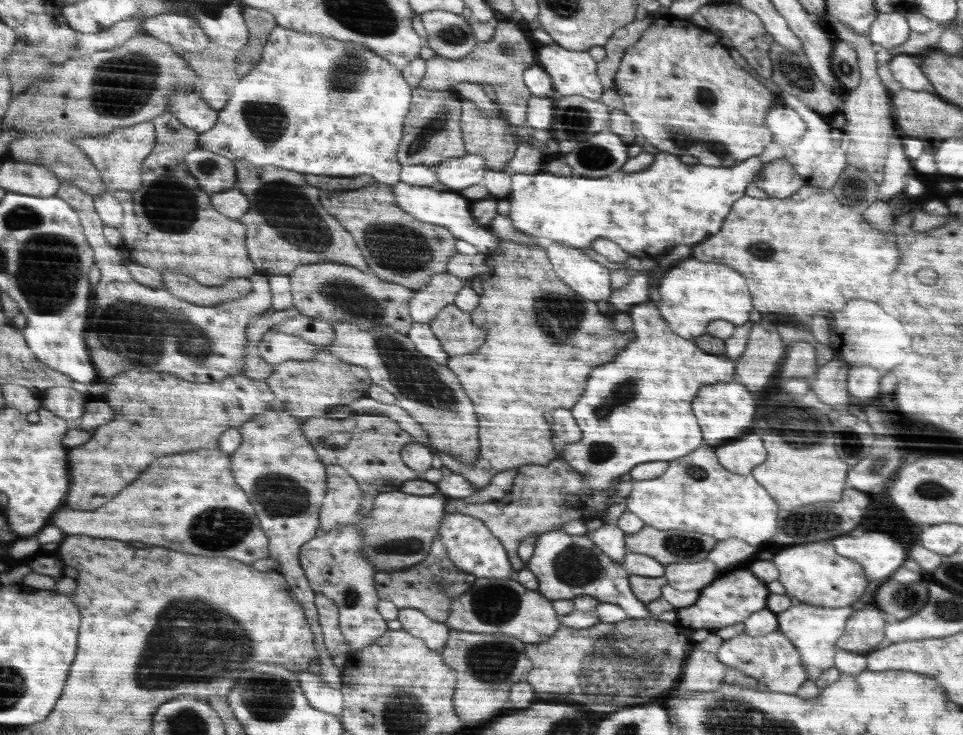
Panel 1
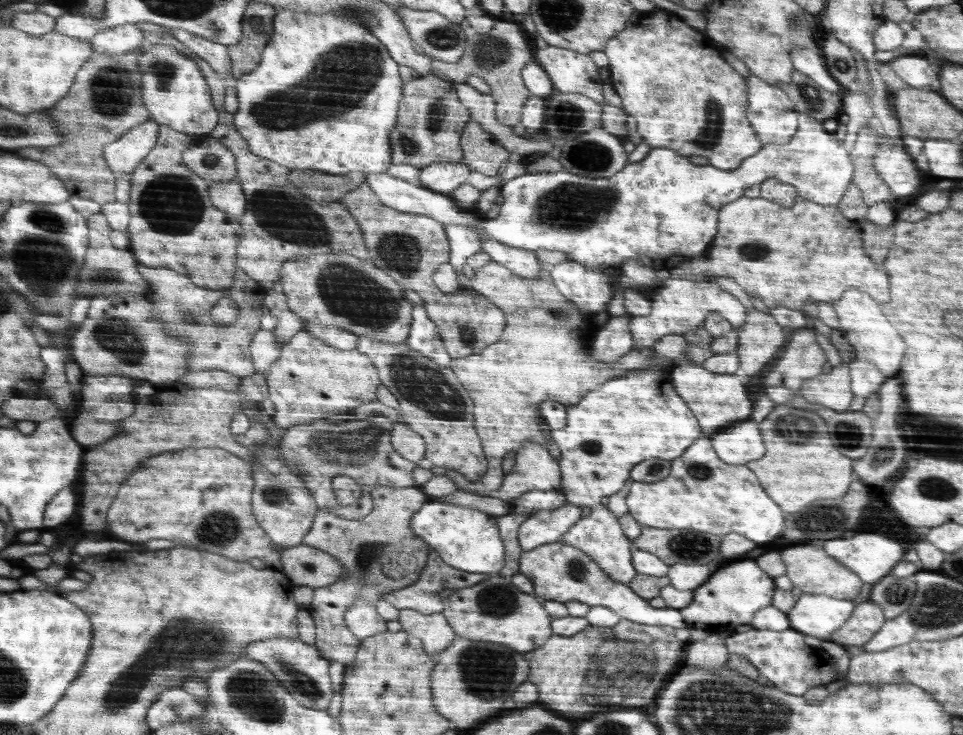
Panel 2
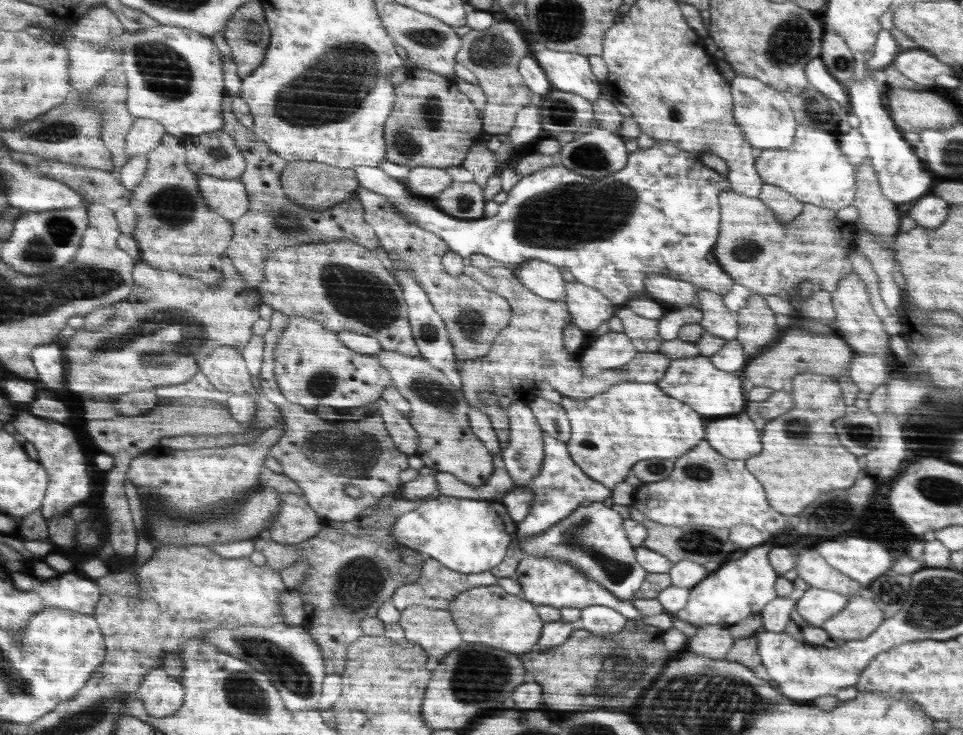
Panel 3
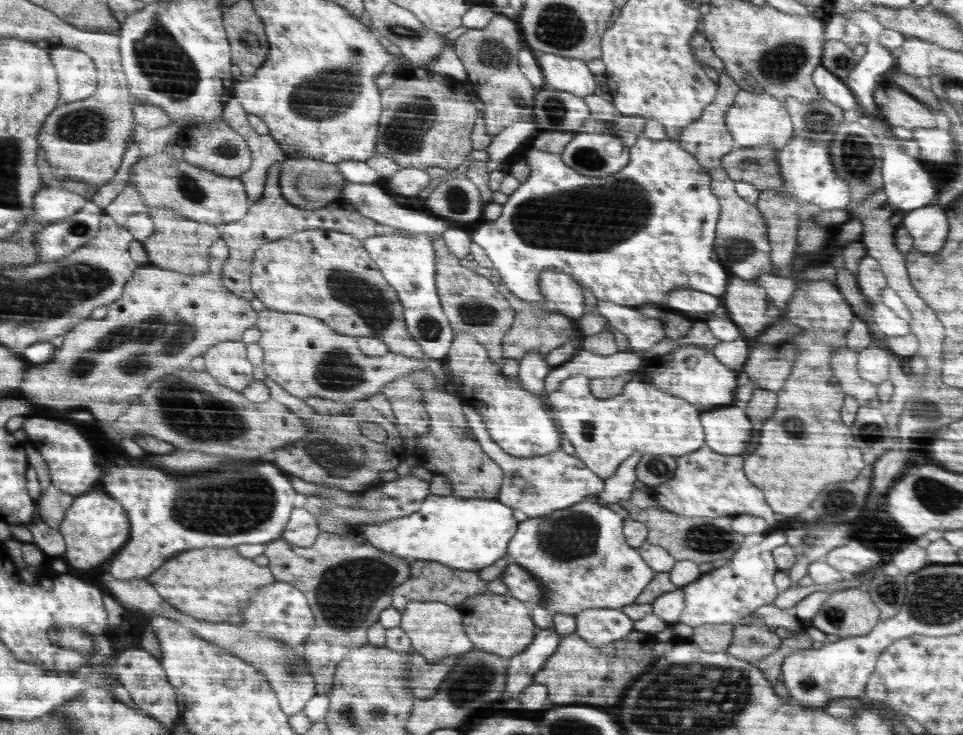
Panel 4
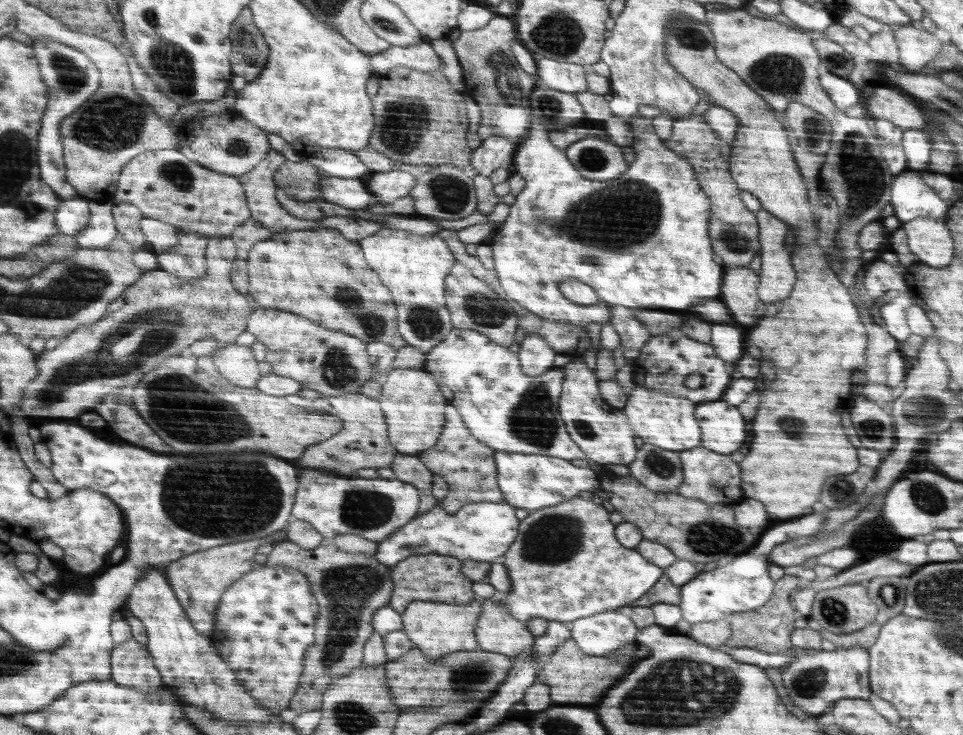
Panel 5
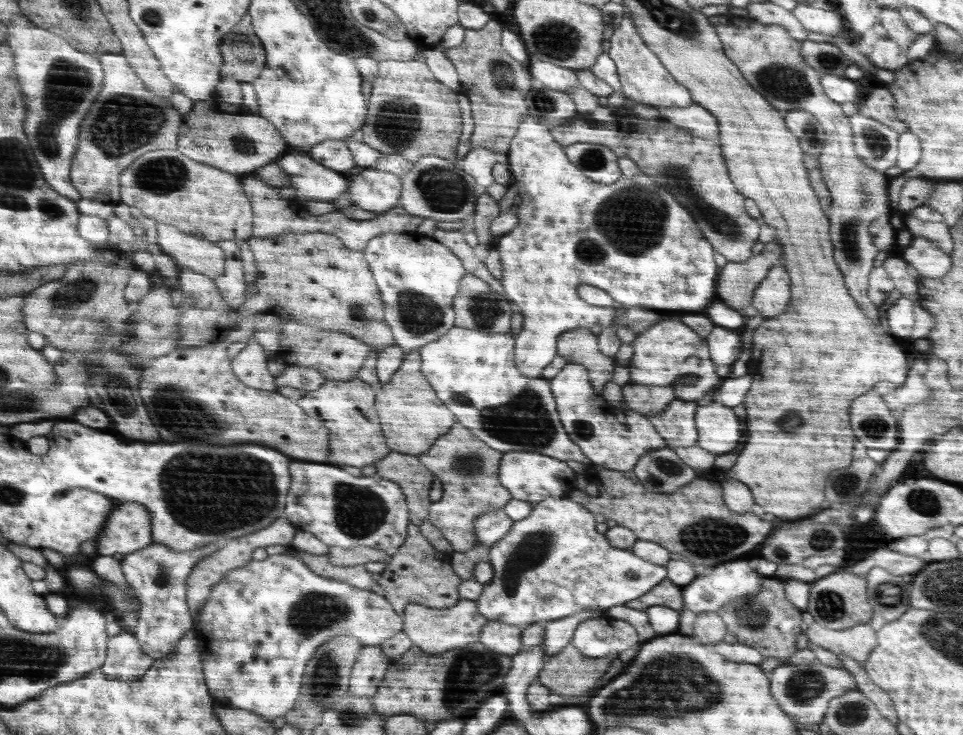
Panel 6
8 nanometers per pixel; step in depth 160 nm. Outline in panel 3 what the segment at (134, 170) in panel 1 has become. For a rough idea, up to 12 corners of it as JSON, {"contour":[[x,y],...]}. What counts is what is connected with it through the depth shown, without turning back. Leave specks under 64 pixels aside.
{"contour":[[136,119],[125,140],[125,153],[147,154],[166,135],[165,126]]}

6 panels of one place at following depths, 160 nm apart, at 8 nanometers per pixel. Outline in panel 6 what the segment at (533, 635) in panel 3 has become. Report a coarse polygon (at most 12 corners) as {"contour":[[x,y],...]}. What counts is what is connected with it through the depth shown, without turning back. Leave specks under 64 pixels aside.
{"contour":[[488,621],[480,642],[511,657],[523,648],[523,627]]}

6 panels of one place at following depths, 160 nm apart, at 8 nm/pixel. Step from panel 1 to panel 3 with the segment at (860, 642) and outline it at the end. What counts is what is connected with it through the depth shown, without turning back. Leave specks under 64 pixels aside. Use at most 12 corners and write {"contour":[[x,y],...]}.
{"contour":[[852,596],[823,624],[834,638],[864,640],[881,626],[882,609]]}

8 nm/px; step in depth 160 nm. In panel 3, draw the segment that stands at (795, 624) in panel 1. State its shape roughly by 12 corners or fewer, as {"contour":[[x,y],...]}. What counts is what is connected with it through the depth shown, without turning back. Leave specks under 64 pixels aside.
{"contour":[[810,587],[796,601],[804,621],[822,627],[844,611],[842,593]]}

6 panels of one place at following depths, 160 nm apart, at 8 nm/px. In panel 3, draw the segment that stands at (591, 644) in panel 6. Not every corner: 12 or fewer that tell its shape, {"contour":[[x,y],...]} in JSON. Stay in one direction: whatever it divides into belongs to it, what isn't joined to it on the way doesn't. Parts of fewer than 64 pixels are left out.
{"contour":[[586,606],[571,622],[598,636],[620,632],[628,618],[608,606]]}

